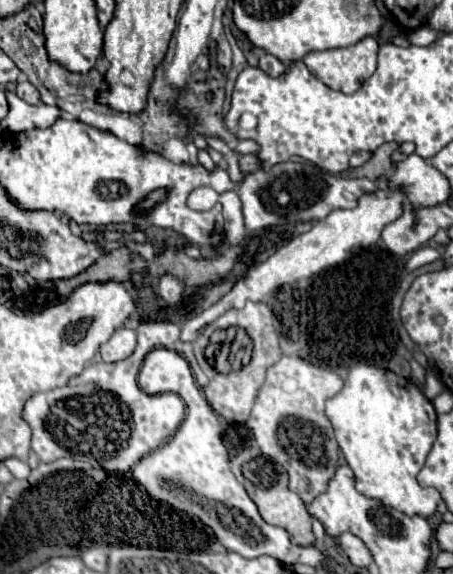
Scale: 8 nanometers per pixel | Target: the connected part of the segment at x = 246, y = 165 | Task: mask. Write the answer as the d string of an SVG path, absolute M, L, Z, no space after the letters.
M247 154L247 156L241 156L239 158L239 166L241 166L241 172L243 174L253 174L253 170L259 168L259 160L255 156Z

